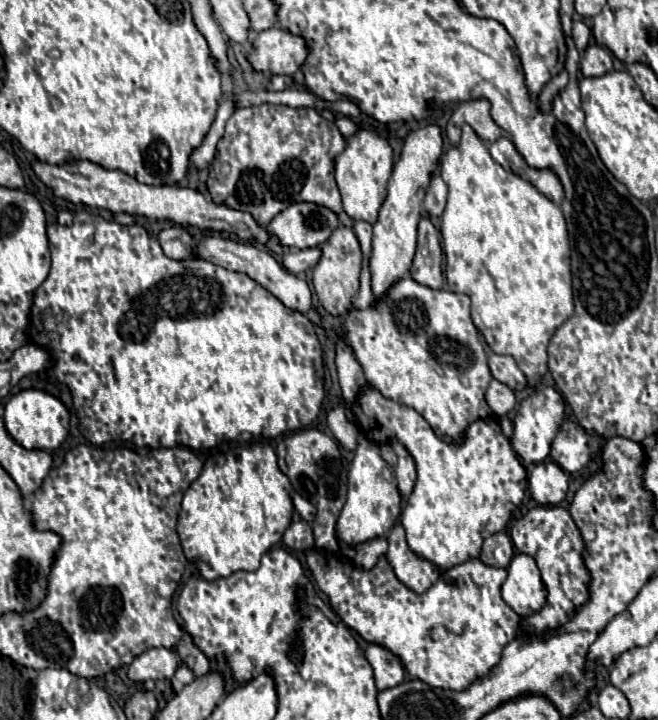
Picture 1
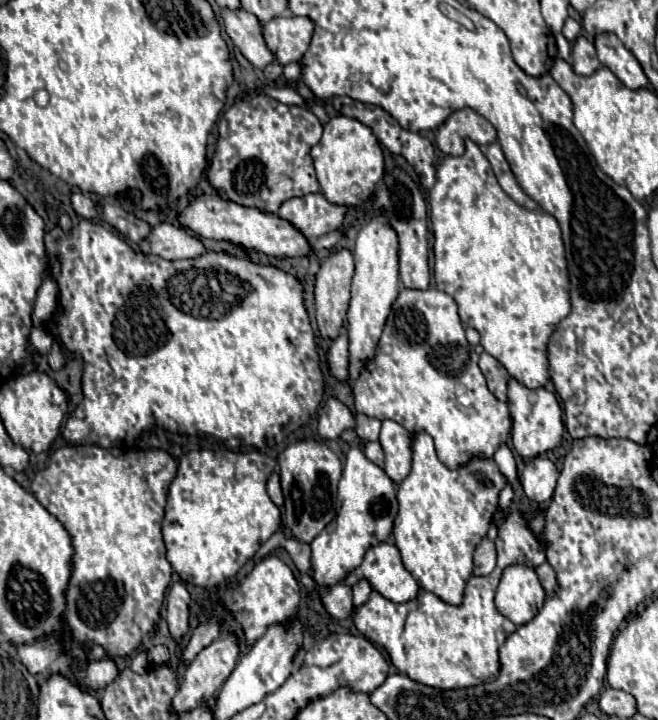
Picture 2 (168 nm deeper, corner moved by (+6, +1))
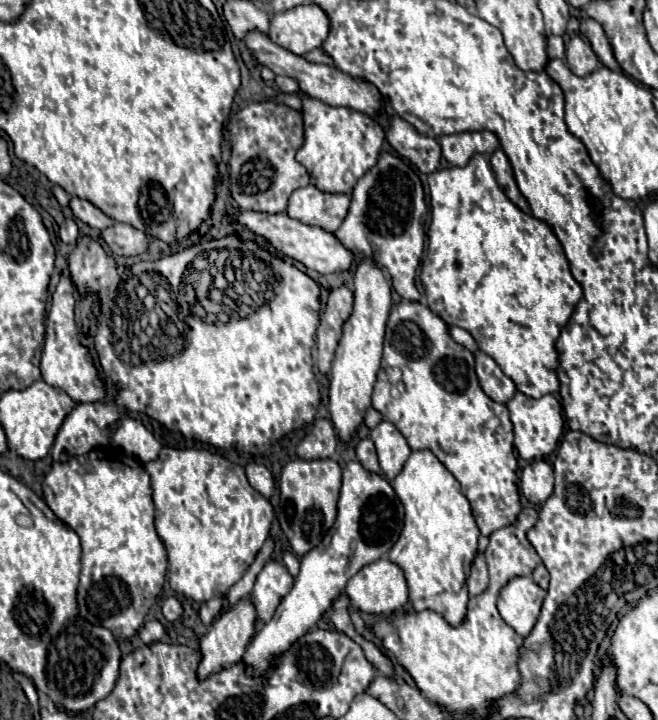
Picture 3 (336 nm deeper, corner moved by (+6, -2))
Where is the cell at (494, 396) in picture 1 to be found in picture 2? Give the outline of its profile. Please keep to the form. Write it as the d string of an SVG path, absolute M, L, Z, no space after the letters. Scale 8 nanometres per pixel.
M482 353L480 355L480 361L478 361L478 367L482 371L482 375L486 377L486 383L488 383L488 389L496 395L496 399L500 401L506 401L506 389L508 389L508 383L510 383L510 375L508 371L488 353Z

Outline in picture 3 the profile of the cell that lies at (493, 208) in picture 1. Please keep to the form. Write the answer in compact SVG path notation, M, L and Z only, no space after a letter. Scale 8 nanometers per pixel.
M474 154L470 158L470 162L464 166L464 168L458 168L458 166L450 166L450 168L444 168L444 170L438 170L438 172L432 172L428 176L428 186L430 186L430 208L431 208L431 223L430 230L428 230L428 252L426 252L426 258L422 260L422 284L424 284L424 290L426 290L426 298L428 298L428 306L432 308L432 312L436 312L438 316L444 316L444 320L448 320L448 324L452 326L460 326L464 330L468 330L474 340L478 342L480 350L486 352L490 358L494 358L498 362L498 366L504 370L506 376L510 376L516 384L516 388L526 394L526 396L532 396L532 398L540 398L544 394L556 394L560 390L560 382L558 382L558 376L556 376L556 368L558 368L558 356L556 356L556 350L554 350L554 342L558 340L560 336L560 330L564 328L564 324L568 322L568 318L572 316L574 312L574 306L578 304L578 300L582 298L582 288L580 284L572 278L570 274L570 264L566 260L566 254L562 250L562 244L558 242L558 238L554 236L554 232L550 230L548 224L524 214L522 210L518 210L508 198L506 194L500 190L490 166L488 166L488 160L484 158L484 154Z

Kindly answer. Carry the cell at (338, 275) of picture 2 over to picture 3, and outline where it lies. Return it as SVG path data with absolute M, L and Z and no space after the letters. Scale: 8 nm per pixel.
M346 284L332 288L326 300L326 308L320 316L320 326L316 332L318 344L318 368L322 374L328 374L328 360L334 358L334 350L342 336L342 324L352 312L352 290Z

